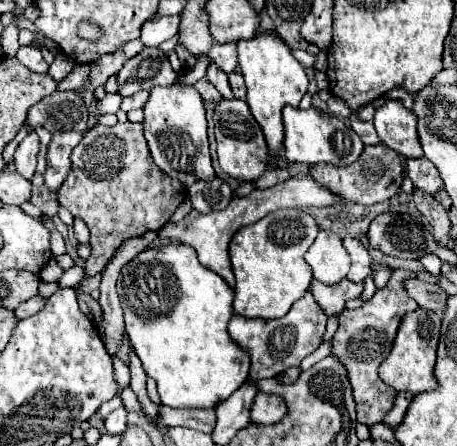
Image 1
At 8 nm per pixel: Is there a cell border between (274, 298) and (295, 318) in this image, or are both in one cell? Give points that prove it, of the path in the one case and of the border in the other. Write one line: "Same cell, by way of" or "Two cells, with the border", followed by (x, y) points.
Two cells, with the border (234, 314), (250, 319), (277, 319), (286, 315), (292, 308), (292, 305), (309, 290)

